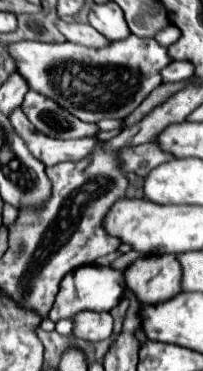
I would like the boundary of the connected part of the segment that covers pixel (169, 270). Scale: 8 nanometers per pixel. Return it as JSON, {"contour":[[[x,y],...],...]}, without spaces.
{"contour":[[[174,254],[140,258],[124,272],[124,278],[144,306],[172,300],[182,292],[182,266]]]}

